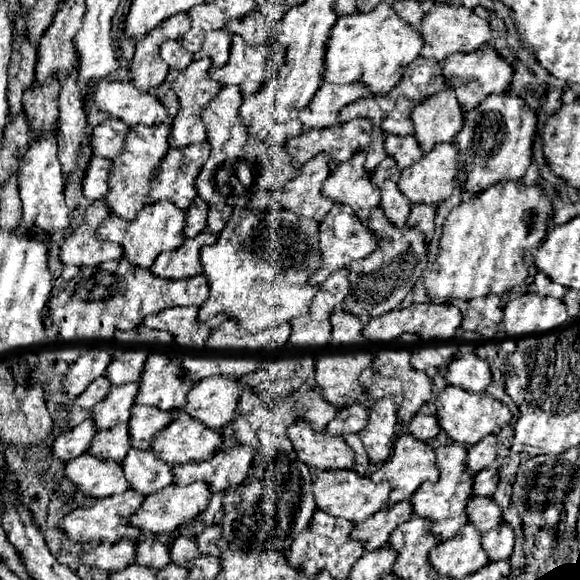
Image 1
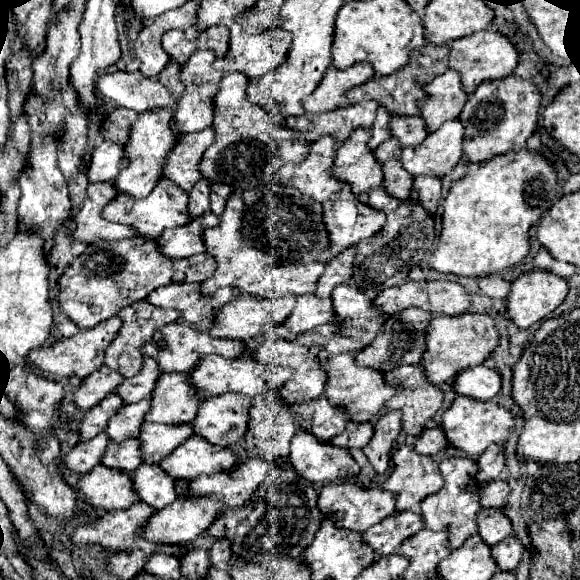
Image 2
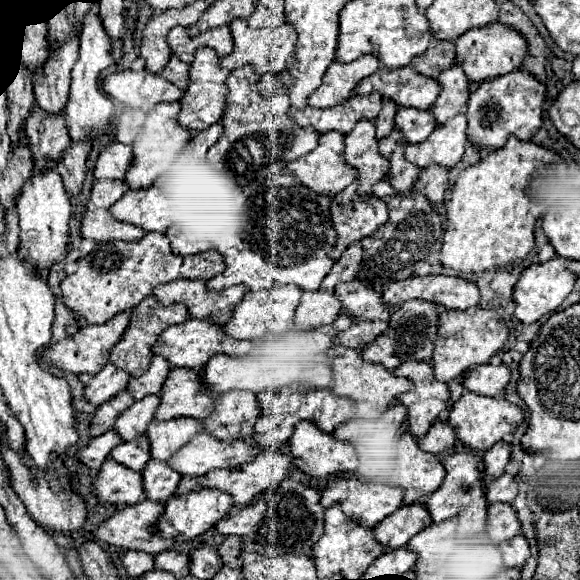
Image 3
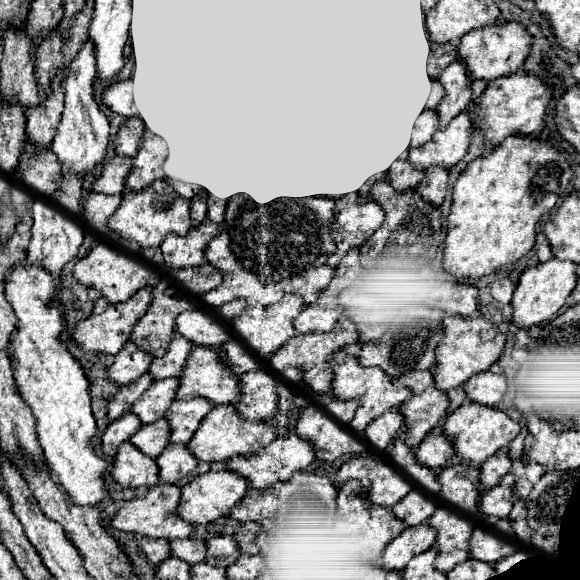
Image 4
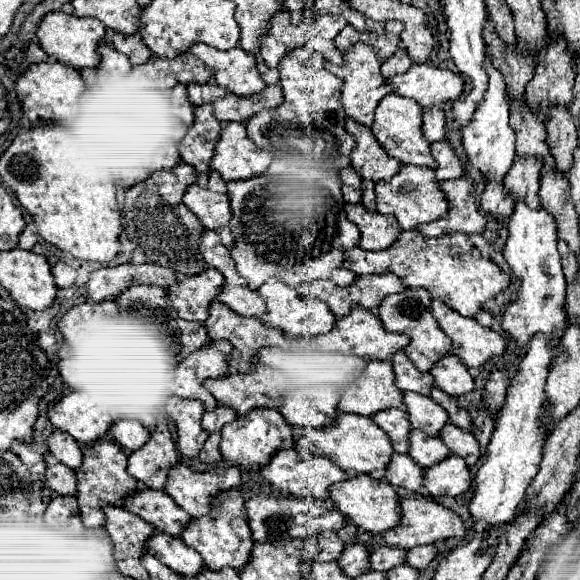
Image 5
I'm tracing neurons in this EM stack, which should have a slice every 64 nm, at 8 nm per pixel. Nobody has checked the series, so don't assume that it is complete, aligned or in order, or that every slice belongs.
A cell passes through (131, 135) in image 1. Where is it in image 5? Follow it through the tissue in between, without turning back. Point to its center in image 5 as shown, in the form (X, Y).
(397, 123)

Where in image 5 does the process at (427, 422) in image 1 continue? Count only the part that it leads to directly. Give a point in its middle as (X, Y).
(128, 433)

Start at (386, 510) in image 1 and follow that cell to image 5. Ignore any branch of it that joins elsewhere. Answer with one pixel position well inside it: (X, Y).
(157, 508)

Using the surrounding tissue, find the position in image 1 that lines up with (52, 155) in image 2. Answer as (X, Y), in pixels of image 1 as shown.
(54, 171)

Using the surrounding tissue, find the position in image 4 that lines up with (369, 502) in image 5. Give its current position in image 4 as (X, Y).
(218, 490)

